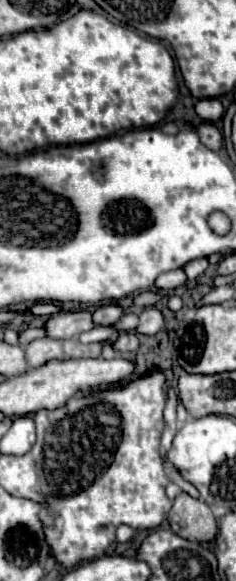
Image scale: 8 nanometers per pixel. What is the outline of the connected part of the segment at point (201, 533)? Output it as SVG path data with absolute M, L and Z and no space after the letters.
M179 493L169 511L169 525L175 535L207 543L217 535L217 521L207 503L193 499L187 493Z

